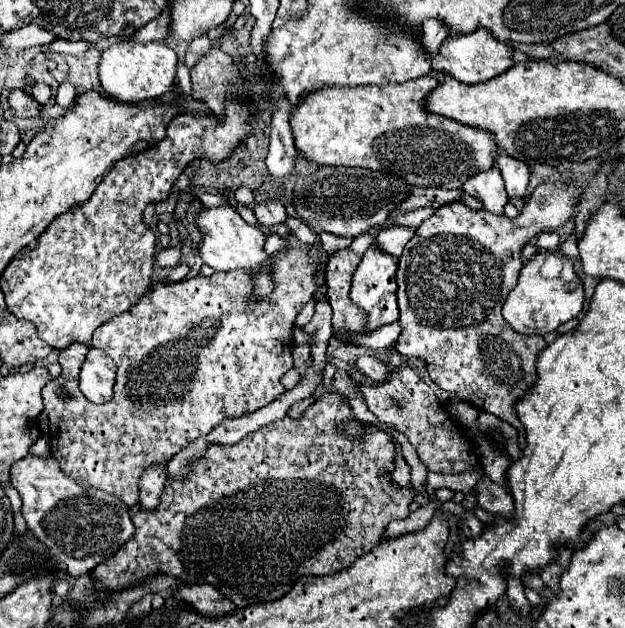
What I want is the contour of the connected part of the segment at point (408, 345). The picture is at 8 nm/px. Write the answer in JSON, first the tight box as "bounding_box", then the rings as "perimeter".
{"bounding_box":[395,183,575,449],"perimeter":[[[541,183],[537,189],[535,189],[535,195],[531,197],[531,203],[527,203],[527,207],[521,211],[521,215],[517,219],[509,219],[505,215],[495,215],[495,213],[489,213],[489,211],[475,211],[471,207],[467,207],[465,203],[461,201],[453,201],[453,203],[447,203],[443,207],[439,207],[435,211],[433,217],[429,217],[427,221],[421,223],[421,227],[417,227],[417,233],[415,233],[415,239],[411,239],[411,243],[407,243],[407,265],[399,265],[399,271],[397,271],[397,299],[399,299],[399,323],[403,327],[403,333],[401,337],[397,339],[397,345],[395,349],[405,355],[405,357],[417,357],[417,359],[423,359],[427,361],[427,371],[429,371],[429,377],[433,383],[437,383],[443,391],[449,391],[453,395],[457,395],[459,399],[471,403],[473,407],[481,409],[481,411],[487,411],[495,417],[499,417],[501,421],[509,423],[511,427],[517,429],[517,443],[519,447],[523,449],[527,443],[525,443],[525,429],[521,425],[521,421],[517,419],[517,411],[515,411],[515,403],[519,401],[519,397],[523,397],[537,381],[537,357],[539,353],[547,347],[547,341],[543,337],[535,337],[531,335],[529,341],[527,337],[523,335],[515,335],[515,331],[511,331],[511,327],[507,327],[507,321],[501,317],[501,305],[505,303],[509,291],[515,287],[517,283],[517,277],[519,277],[519,271],[523,267],[523,263],[519,263],[521,259],[521,249],[523,245],[527,245],[535,235],[543,233],[543,231],[551,231],[551,229],[557,229],[561,227],[563,223],[567,223],[567,219],[573,215],[573,205],[575,205],[575,187],[559,187],[555,183]]]}

